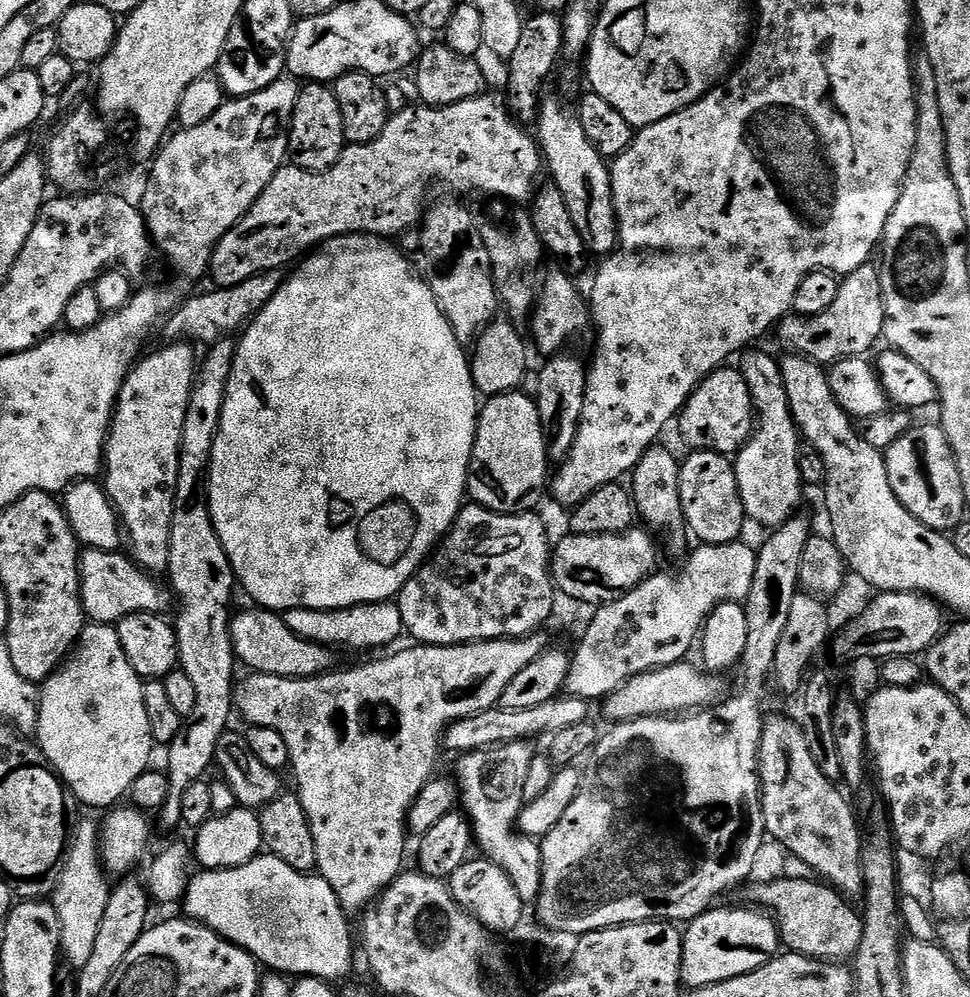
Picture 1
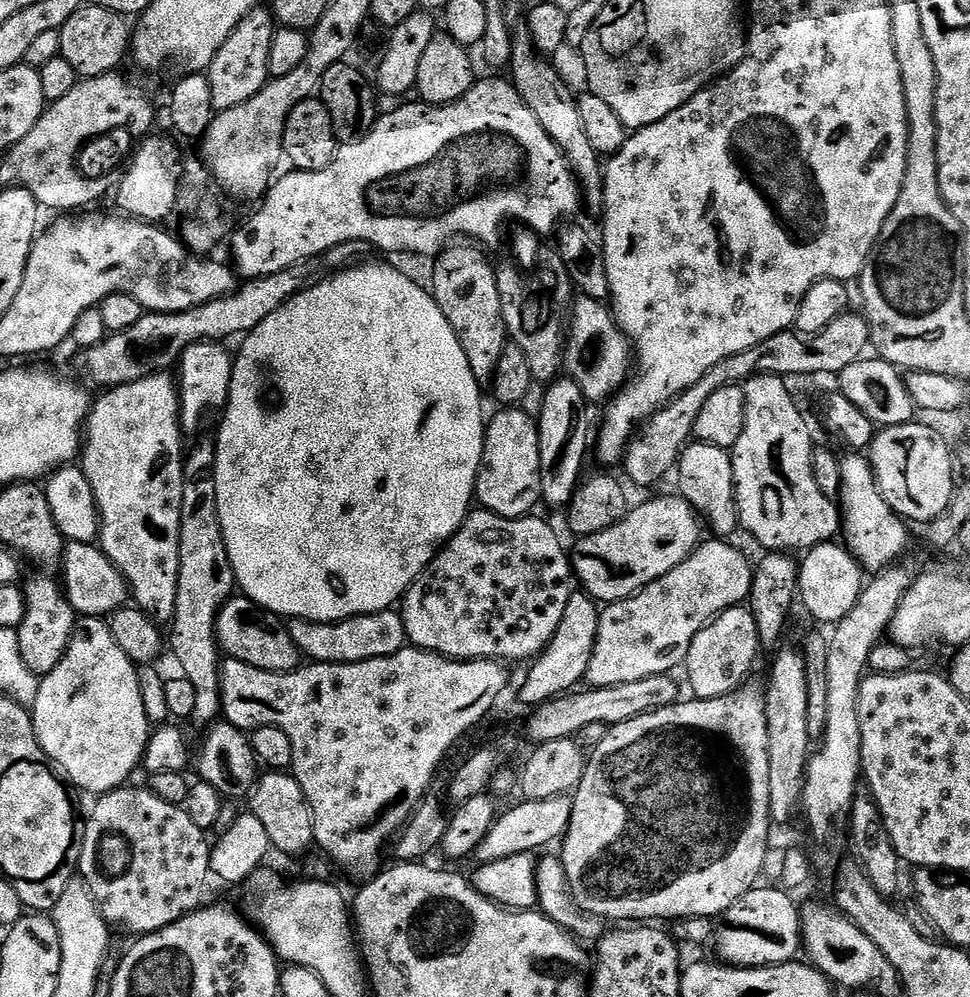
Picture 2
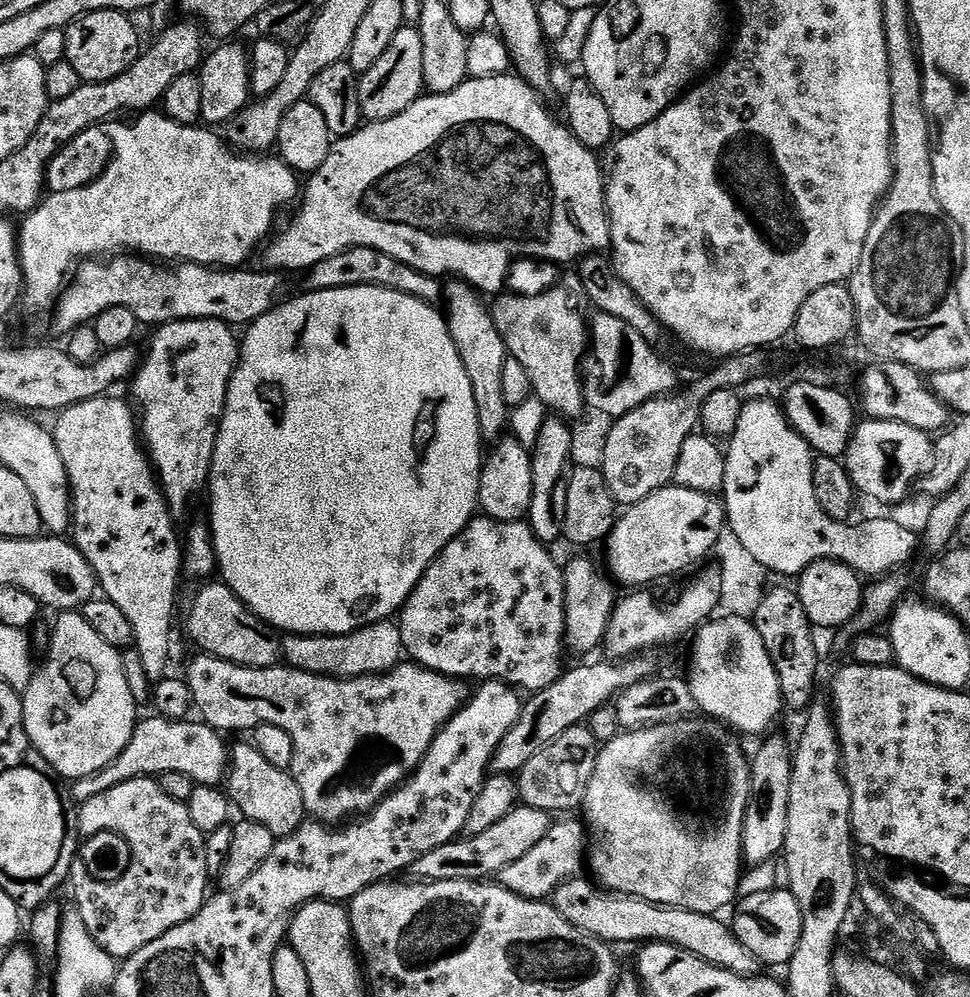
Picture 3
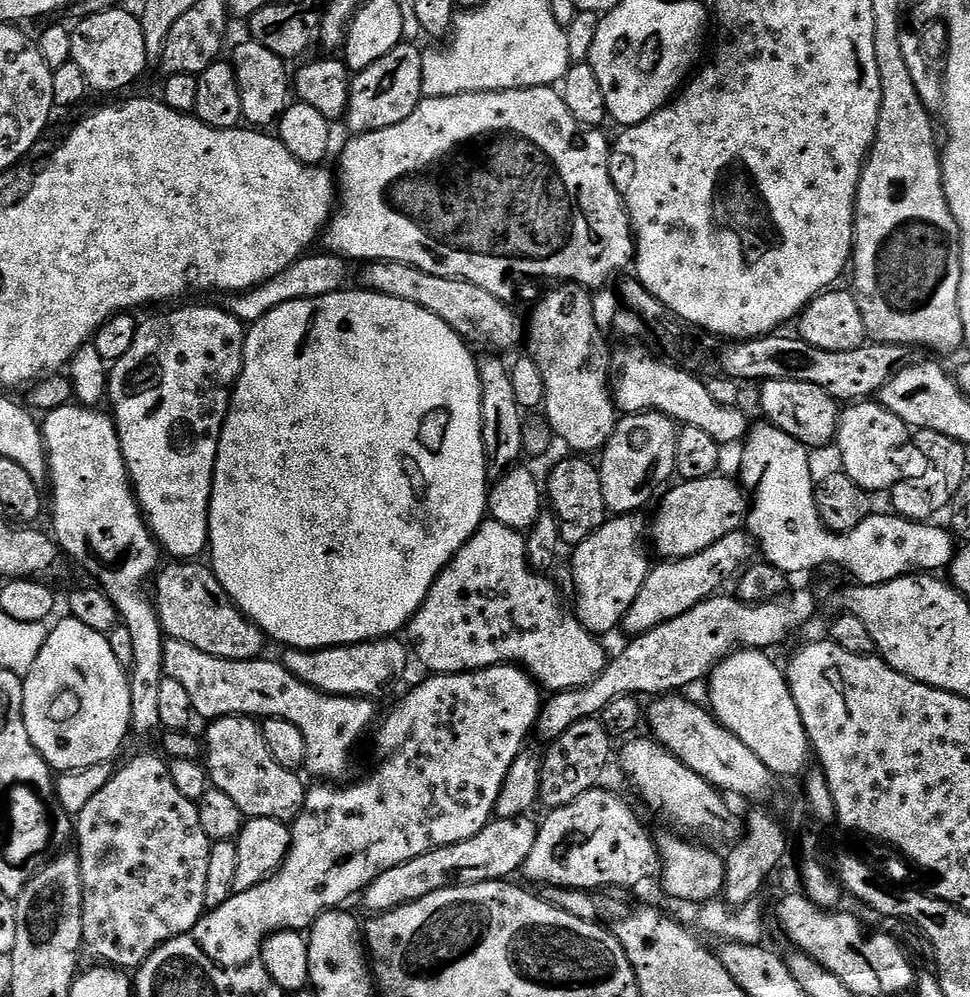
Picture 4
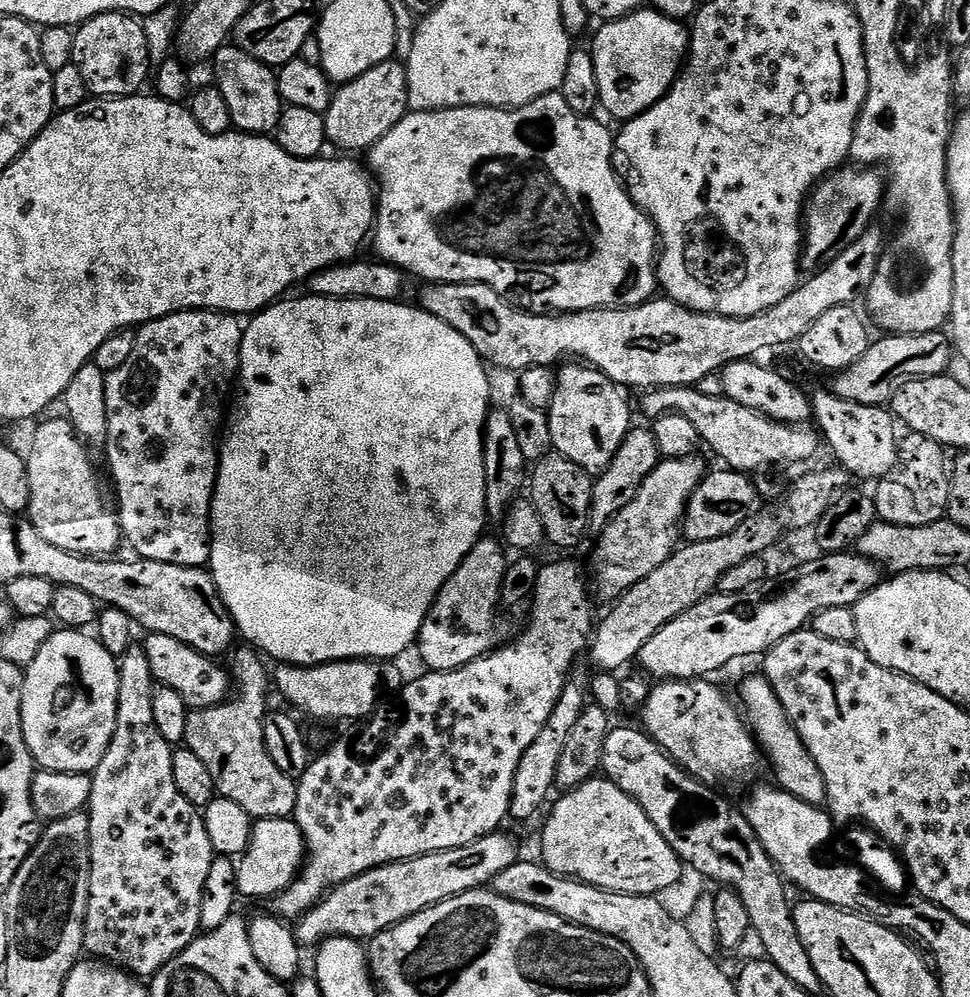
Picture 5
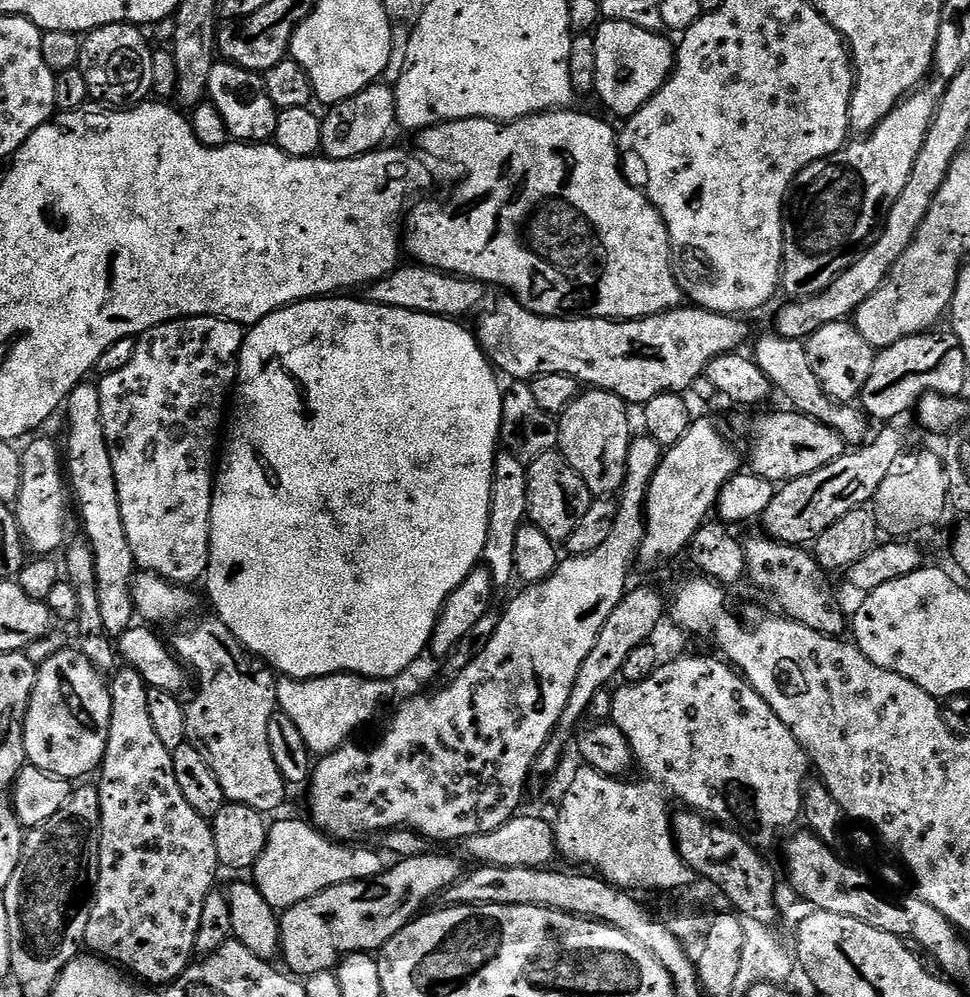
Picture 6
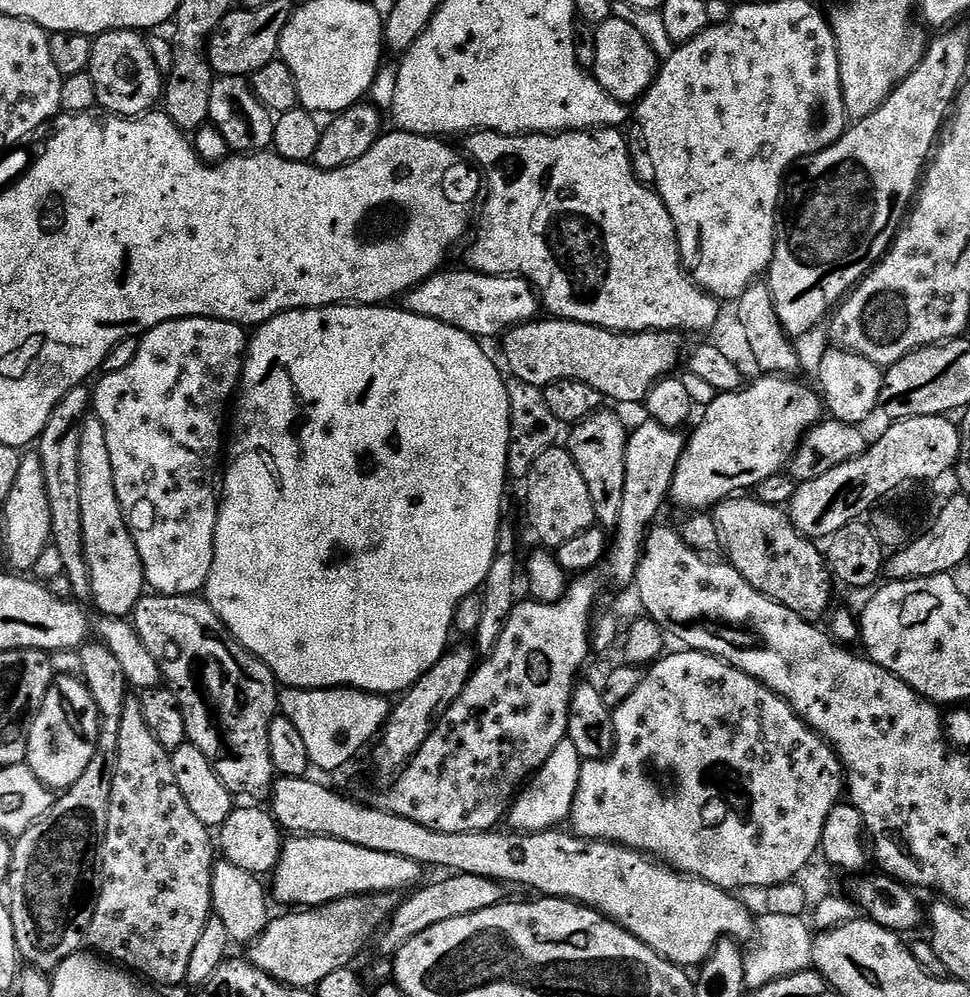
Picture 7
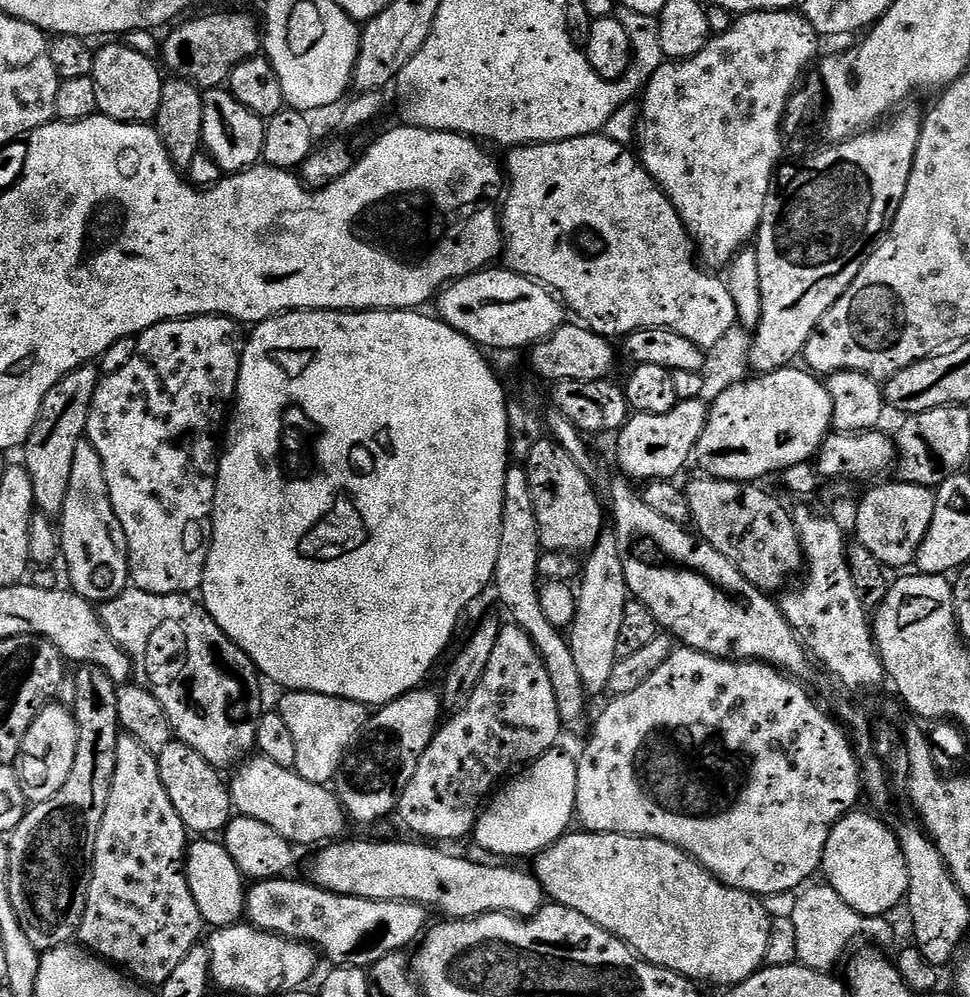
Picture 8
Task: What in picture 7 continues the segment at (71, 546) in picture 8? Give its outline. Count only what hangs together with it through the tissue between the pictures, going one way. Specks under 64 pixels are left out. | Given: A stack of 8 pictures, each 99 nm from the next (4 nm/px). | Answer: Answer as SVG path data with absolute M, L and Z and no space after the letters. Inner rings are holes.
M94 414L89 415L82 426L82 436L80 438L80 445L78 446L78 466L80 467L80 481L82 482L82 534L84 535L84 553L86 554L86 562L88 563L88 569L90 570L90 586L92 587L92 594L90 597L91 603L96 603L97 610L105 617L131 617L132 611L136 609L136 604L139 602L141 596L145 595L146 592L144 567L142 566L142 558L136 549L134 538L130 534L130 530L122 518L122 510L120 509L120 503L118 502L118 494L114 490L114 470L110 466L110 450L106 447L106 430L102 430L102 422Z

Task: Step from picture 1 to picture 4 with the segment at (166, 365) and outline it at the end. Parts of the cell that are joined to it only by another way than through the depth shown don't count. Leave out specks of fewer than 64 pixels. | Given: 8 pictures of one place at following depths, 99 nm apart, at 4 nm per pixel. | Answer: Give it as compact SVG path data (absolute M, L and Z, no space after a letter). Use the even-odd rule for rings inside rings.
M69 402L43 417L48 480L52 484L51 531L61 553L73 556L92 572L97 580L93 581L120 611L123 628L130 630L134 645L134 666L128 678L131 731L152 732L160 728L158 697L165 678L162 654L166 637L144 583L157 575L162 549L144 521L127 471L116 472L120 447L116 422L107 411L100 411L104 410Z

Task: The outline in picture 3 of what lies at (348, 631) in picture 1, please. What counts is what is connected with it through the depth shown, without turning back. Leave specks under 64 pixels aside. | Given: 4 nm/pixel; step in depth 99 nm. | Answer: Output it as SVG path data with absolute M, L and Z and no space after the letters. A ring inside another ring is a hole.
M380 620L350 634L337 636L303 636L288 634L282 640L282 660L287 667L297 668L315 676L333 676L349 680L359 676L383 676L392 672L405 659L404 643L399 623Z

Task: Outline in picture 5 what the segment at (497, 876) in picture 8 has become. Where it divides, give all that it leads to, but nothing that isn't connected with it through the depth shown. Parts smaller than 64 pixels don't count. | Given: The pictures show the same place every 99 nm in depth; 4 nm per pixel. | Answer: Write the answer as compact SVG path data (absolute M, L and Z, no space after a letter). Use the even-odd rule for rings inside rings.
M270 818L269 820L256 820L252 826L252 837L250 846L239 857L236 864L236 891L241 897L244 896L268 896L274 898L282 890L286 890L296 881L306 863L306 849L304 846L304 835L297 828L295 819L292 818Z

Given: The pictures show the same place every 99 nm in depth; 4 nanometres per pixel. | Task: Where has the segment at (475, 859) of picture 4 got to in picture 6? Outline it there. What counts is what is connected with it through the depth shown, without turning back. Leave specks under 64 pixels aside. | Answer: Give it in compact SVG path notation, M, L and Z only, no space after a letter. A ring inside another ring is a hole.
M432 855L397 859L393 868L391 865L374 878L330 886L293 908L283 909L279 917L280 952L282 960L284 956L288 963L287 971L307 978L319 972L333 971L345 956L355 952L379 952L398 930L421 915L427 900L435 896L437 899L444 889L460 879L462 867L454 857Z

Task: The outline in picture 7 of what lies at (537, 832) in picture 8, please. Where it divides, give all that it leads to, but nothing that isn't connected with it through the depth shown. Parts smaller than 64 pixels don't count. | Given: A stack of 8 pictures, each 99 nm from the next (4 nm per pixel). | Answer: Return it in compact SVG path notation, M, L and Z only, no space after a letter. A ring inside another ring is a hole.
M565 738L558 742L554 754L546 758L546 762L519 789L518 795L510 805L511 827L518 832L547 832L569 819L572 814L574 794L578 790L581 758L578 750L574 750L574 742Z

